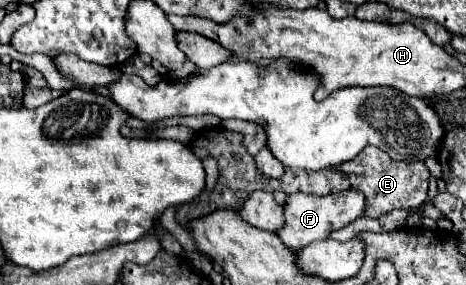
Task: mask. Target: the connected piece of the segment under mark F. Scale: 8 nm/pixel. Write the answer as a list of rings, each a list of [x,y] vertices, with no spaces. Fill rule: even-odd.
[[[345,190],[343,194],[329,194],[329,196],[311,196],[311,194],[291,194],[287,196],[287,202],[283,204],[283,214],[285,214],[285,224],[279,228],[275,234],[283,240],[283,244],[299,252],[307,244],[315,240],[327,240],[333,230],[339,230],[347,224],[351,224],[355,218],[363,214],[365,208],[365,198],[357,190]]]

